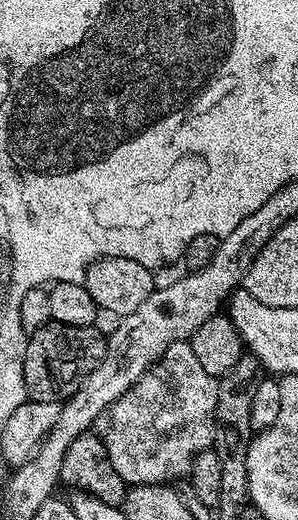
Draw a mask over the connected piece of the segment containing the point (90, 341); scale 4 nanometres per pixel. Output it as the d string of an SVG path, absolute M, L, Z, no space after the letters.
M49 323L28 336L23 356L23 378L30 400L62 403L77 391L77 387L81 387L81 383L85 383L107 350L107 338L97 330L95 325L69 327Z

